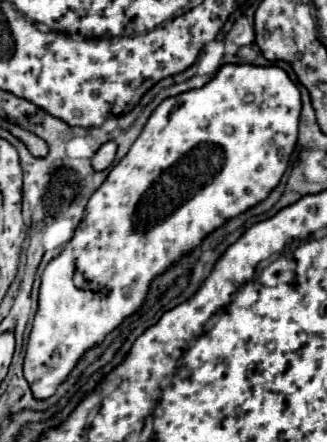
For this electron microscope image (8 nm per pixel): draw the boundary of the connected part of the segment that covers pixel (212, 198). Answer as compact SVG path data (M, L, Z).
M224 64L206 86L202 86L198 90L188 90L188 92L178 94L178 96L172 96L172 98L166 98L152 112L152 116L148 118L142 134L132 144L132 148L128 150L128 154L122 158L122 162L118 162L110 170L110 174L104 180L104 184L88 200L86 214L82 218L82 222L78 224L74 238L66 244L66 248L42 272L38 312L36 312L30 338L28 338L26 364L24 364L24 378L30 382L30 388L32 388L32 392L34 392L34 396L38 400L46 400L48 396L52 396L54 390L66 380L66 376L70 374L70 370L76 366L76 362L80 360L80 356L84 354L84 350L88 350L88 348L96 346L98 342L102 342L108 332L112 332L126 316L130 316L132 312L136 312L142 306L144 296L148 292L148 286L150 286L152 278L156 278L158 274L162 274L172 262L180 260L182 254L186 254L192 248L196 248L206 234L210 234L212 230L216 230L218 226L222 226L228 218L238 216L240 212L248 210L250 206L262 202L272 192L272 188L280 182L282 174L288 168L288 160L290 160L290 154L294 150L296 136L298 136L300 110L302 110L300 92L298 92L296 84L288 78L288 74L282 68L276 68L276 66L250 66L250 64Z

